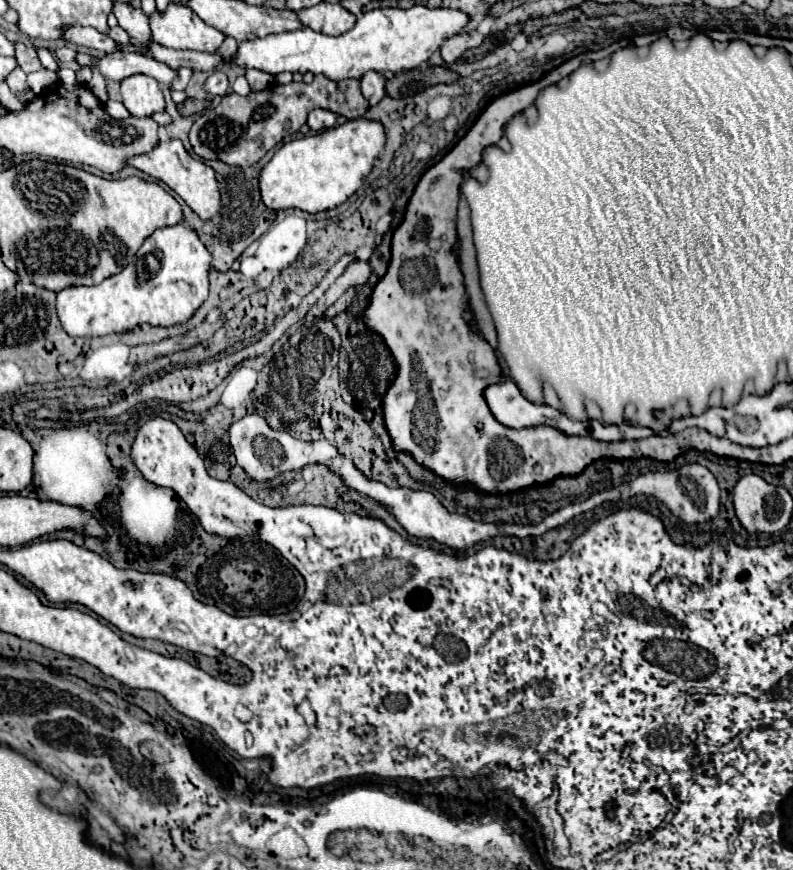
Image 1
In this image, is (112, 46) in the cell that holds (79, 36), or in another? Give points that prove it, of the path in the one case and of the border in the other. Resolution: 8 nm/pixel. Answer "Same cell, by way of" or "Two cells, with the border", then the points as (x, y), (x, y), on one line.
Same cell, by way of (94, 42)

